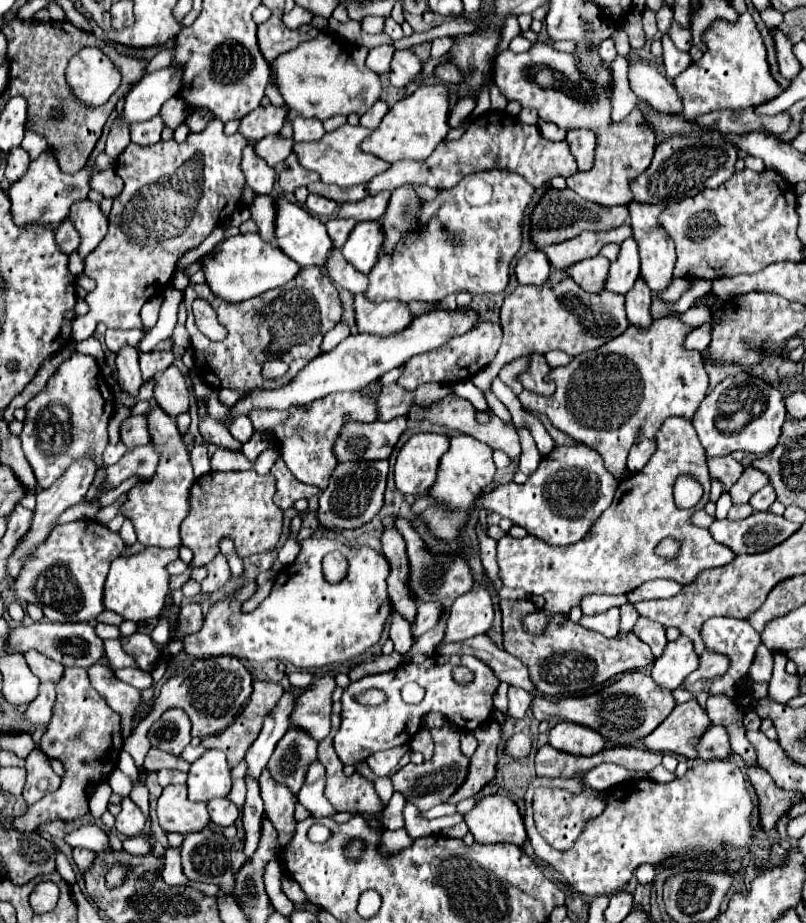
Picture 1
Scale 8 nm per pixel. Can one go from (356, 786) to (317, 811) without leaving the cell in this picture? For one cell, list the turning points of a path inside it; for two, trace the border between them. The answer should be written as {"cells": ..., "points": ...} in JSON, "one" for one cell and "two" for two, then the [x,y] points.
{"cells":"two","points":[[317,760],[321,766],[325,767],[324,795],[337,812]]}

